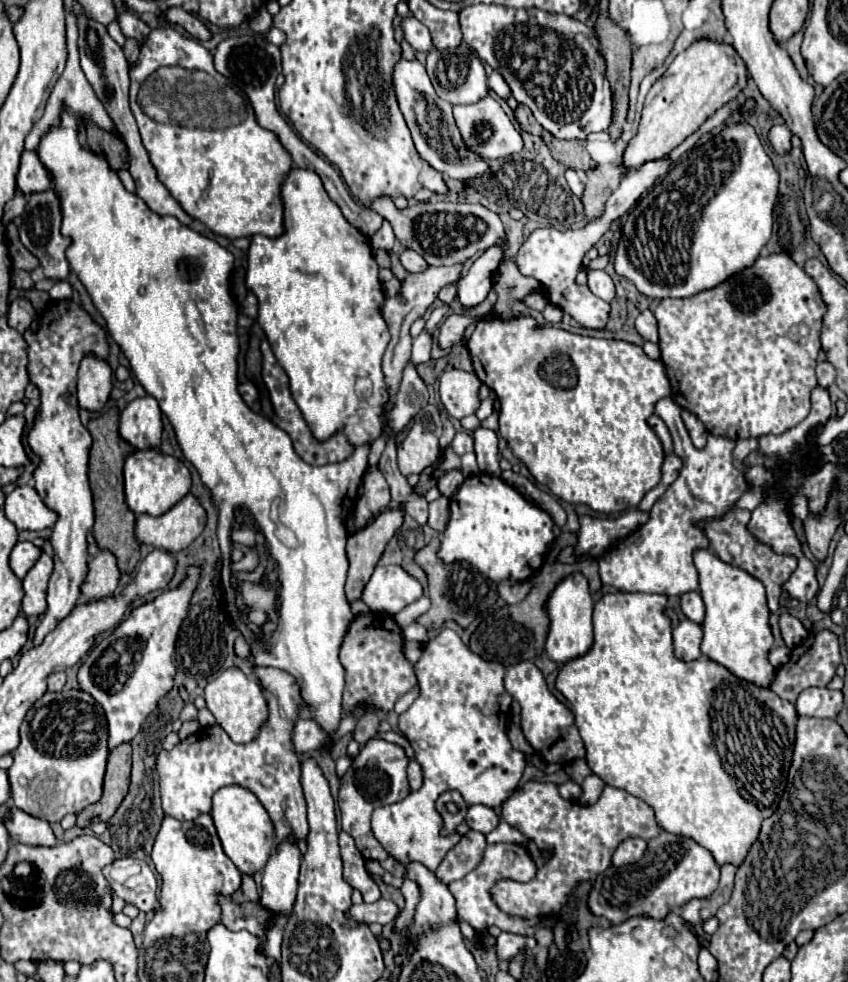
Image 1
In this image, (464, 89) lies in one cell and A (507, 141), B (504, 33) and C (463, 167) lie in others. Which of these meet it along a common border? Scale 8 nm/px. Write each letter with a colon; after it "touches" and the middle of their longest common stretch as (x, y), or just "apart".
A: touches (472, 103)
B: touches (476, 53)
C: touches (434, 88)

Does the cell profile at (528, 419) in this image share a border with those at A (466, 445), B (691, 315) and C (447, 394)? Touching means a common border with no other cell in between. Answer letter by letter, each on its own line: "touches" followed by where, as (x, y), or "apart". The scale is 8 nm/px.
A: apart
B: touches (667, 377)
C: touches (478, 377)

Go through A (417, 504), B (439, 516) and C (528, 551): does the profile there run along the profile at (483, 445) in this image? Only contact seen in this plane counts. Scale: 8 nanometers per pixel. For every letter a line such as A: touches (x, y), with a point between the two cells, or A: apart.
A: apart
B: apart
C: touches (488, 473)

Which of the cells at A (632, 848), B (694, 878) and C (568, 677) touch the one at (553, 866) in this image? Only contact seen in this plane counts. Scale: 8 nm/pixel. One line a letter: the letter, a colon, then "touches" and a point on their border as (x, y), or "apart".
A: touches (622, 842)
B: touches (602, 872)
C: touches (638, 798)

